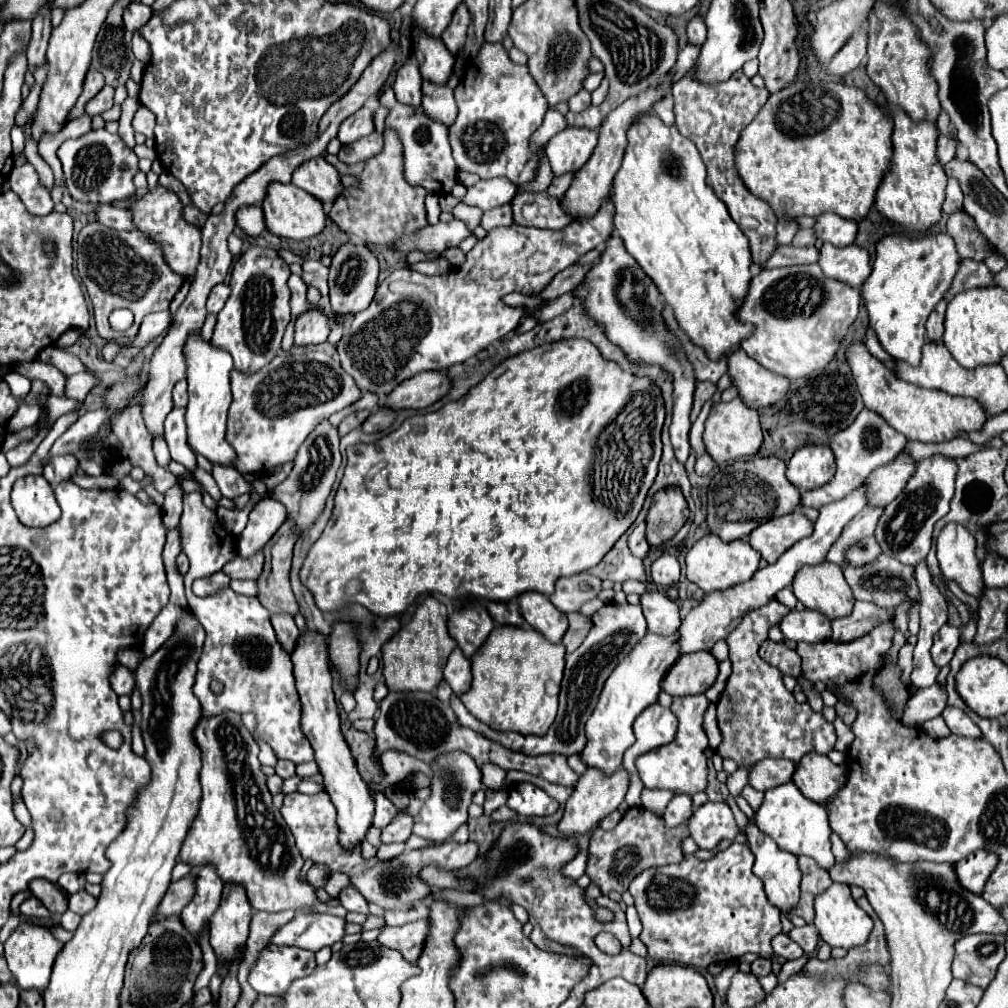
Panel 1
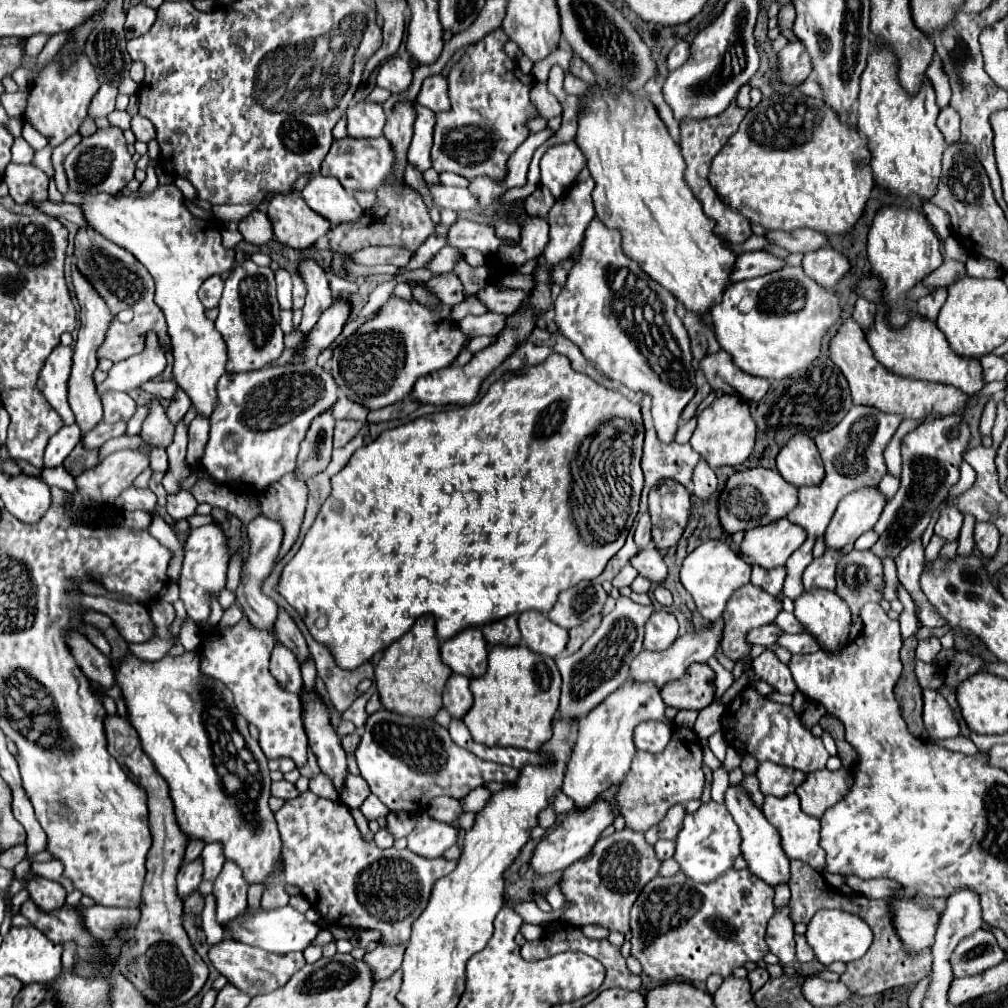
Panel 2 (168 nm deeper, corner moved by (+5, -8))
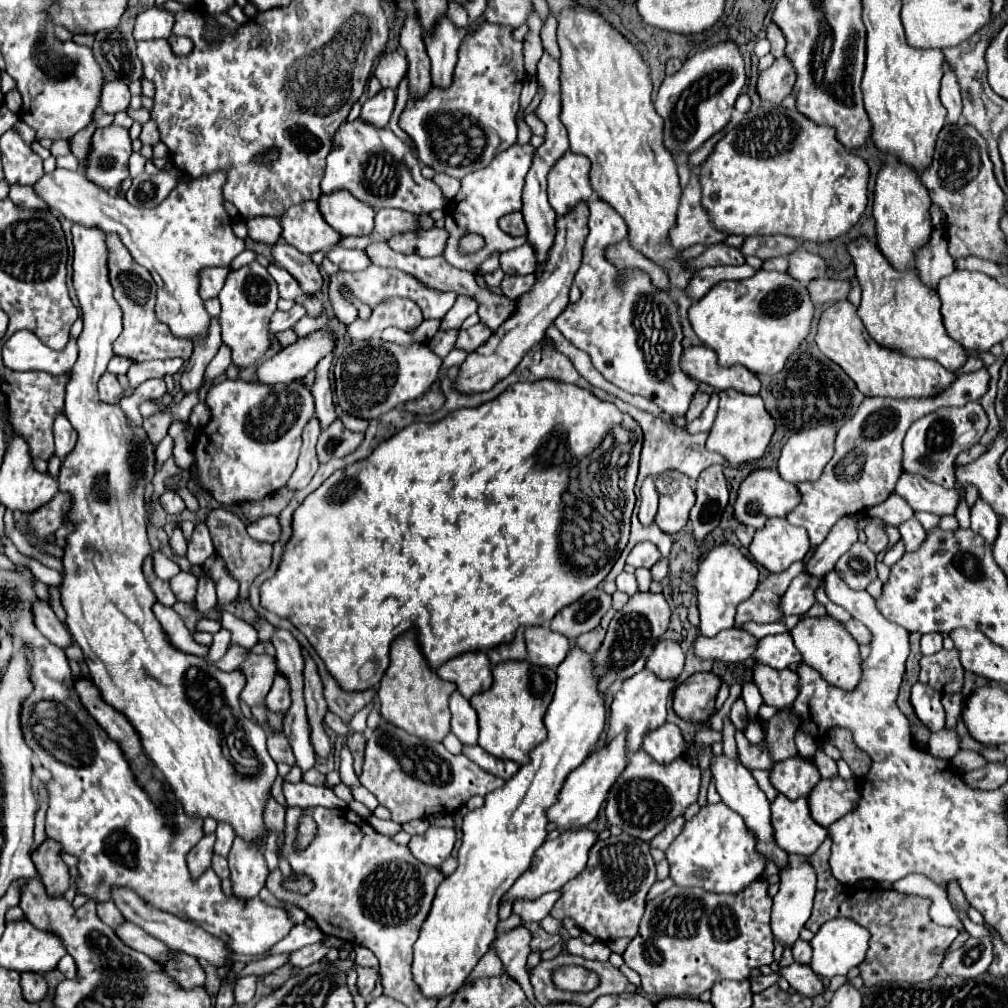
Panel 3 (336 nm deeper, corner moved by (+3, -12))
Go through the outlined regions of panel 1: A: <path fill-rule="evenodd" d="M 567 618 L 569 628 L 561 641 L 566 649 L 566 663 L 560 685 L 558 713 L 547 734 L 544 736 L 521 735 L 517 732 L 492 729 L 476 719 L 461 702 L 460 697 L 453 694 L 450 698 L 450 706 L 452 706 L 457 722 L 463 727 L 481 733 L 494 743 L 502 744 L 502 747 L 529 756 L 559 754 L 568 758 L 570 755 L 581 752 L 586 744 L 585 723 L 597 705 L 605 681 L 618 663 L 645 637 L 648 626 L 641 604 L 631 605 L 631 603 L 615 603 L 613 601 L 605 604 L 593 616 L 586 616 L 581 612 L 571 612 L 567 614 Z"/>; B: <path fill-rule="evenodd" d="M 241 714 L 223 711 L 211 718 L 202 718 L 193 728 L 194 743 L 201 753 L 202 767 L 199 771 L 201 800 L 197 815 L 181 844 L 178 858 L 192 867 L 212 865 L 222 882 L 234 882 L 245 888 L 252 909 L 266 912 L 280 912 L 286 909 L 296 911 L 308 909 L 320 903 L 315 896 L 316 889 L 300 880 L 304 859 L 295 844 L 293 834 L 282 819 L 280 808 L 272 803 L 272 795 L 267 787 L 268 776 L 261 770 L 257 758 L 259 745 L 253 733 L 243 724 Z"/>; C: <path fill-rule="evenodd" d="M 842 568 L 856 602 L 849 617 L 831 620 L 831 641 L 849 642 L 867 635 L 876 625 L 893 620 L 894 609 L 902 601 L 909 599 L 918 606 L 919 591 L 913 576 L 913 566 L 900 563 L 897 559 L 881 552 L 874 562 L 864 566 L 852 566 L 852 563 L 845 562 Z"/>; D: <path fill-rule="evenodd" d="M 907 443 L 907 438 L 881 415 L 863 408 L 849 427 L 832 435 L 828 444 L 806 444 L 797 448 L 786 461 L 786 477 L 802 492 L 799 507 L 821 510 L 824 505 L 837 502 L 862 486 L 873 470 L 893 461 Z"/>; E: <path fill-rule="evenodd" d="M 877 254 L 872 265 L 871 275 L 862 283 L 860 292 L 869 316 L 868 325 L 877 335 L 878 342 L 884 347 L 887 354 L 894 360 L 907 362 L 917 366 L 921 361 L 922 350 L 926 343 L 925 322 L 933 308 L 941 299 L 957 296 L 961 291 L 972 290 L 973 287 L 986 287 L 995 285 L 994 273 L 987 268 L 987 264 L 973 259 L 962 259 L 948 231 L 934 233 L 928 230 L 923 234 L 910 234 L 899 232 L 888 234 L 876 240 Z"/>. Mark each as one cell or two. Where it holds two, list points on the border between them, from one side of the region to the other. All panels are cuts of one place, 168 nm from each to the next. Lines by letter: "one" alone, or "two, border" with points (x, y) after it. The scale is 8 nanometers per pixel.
A: two, border (592, 616), (592, 626), (584, 639), (577, 648), (566, 654)
B: one
C: two, border (856, 601), (864, 600), (884, 608), (893, 609)
D: two, border (829, 444), (835, 463), (833, 476), (826, 483), (802, 492)
E: two, border (961, 257), (959, 266), (946, 291), (947, 296)

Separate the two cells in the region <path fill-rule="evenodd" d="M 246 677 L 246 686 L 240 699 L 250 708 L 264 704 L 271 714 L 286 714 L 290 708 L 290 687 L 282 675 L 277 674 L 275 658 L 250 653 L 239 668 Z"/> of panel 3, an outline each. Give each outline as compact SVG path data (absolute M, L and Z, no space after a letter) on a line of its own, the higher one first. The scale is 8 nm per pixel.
M250 653L239 668L246 677L246 686L242 690L240 699L244 700L250 708L254 704L265 704L265 697L277 675L275 658L269 655L256 655Z
M275 675L272 688L265 697L265 706L271 714L286 714L290 708L290 687L289 683L282 675Z

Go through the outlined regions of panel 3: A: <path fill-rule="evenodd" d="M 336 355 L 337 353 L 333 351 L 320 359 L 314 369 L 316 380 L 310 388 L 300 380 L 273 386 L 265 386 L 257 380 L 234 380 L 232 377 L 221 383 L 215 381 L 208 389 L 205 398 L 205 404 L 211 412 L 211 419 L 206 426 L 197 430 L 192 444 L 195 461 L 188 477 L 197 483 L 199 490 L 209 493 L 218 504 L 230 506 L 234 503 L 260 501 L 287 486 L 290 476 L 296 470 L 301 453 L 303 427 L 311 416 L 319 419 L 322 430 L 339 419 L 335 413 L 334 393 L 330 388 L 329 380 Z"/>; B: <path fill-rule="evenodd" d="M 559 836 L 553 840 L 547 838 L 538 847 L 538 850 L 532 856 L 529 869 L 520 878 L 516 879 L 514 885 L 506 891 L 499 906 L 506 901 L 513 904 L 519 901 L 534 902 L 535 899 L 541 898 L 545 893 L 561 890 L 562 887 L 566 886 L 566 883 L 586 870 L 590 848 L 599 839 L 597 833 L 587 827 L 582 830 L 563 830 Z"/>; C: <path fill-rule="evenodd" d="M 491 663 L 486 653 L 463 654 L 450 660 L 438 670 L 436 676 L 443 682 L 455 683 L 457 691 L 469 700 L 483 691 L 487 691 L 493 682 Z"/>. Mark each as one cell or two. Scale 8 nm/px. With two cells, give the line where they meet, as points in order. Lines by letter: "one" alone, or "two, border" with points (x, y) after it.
A: two, border (309, 388), (313, 397), (315, 415)
B: one
C: one

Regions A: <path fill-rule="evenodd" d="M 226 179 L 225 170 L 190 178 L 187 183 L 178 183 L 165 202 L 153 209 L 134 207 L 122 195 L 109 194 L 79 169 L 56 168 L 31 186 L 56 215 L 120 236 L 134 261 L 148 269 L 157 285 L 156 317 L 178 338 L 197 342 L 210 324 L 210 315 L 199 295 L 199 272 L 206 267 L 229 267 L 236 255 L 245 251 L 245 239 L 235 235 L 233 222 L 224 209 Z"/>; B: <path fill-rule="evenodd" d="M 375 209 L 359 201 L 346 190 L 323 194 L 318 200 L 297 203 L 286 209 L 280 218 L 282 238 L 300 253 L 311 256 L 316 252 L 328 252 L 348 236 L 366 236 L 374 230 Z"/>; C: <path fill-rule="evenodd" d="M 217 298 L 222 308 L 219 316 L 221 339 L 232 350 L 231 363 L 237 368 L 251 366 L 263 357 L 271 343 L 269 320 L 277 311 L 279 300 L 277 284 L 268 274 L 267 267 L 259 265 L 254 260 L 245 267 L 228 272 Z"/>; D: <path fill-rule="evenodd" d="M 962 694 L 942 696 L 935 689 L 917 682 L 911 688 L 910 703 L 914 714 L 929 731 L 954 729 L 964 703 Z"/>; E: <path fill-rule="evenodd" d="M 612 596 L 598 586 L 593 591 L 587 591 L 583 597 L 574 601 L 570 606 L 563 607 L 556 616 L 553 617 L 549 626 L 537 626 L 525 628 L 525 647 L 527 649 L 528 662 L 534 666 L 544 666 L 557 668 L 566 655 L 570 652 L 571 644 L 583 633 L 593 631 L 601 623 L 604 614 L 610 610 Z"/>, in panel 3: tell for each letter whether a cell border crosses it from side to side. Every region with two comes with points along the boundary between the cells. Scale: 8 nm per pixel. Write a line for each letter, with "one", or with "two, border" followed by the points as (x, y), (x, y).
A: one
B: two, border (318, 200), (317, 205), (323, 218), (342, 238)
C: one
D: two, border (943, 696), (941, 702), (944, 710), (945, 728)
E: two, border (548, 628), (561, 632), (571, 643)

